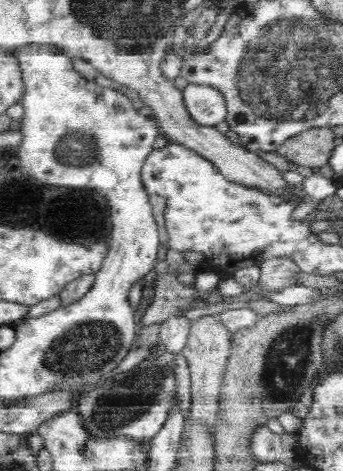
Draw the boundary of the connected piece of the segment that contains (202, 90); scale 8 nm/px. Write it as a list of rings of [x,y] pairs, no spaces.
[[[188,84],[182,96],[193,120],[204,126],[224,121],[226,101],[223,93],[208,85]]]

